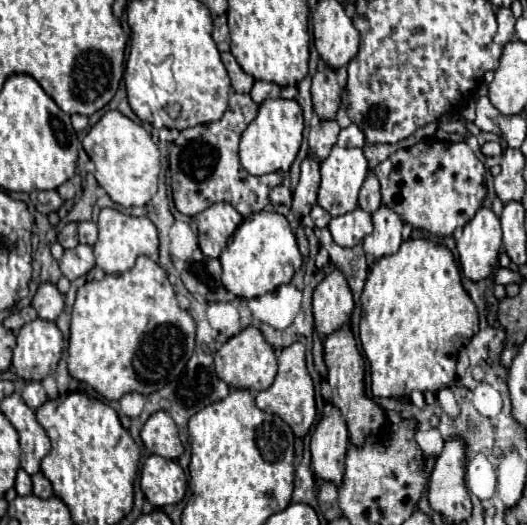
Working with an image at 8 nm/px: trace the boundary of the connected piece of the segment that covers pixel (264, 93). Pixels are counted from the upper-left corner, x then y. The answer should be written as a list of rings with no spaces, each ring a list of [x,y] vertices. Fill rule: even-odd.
[[[256,81],[252,91],[250,91],[250,97],[254,103],[264,103],[266,99],[278,99],[280,97],[280,87],[274,85],[274,83],[266,83],[266,81]]]

